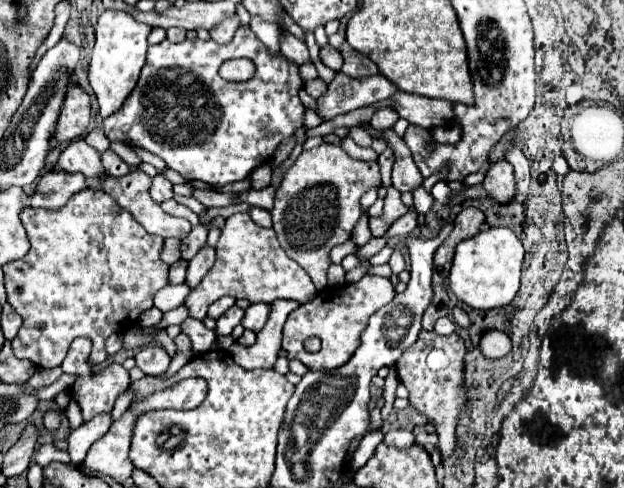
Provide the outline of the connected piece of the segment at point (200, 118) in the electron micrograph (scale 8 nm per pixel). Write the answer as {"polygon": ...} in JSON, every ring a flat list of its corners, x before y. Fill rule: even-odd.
{"polygon":[[239,28,239,30,235,32,235,38,233,38,227,46,221,46,221,44,217,44,217,42,213,42,213,40,207,40,207,42,203,42,203,40,197,40,197,42,185,40,185,42,181,42,181,44,173,44,173,42,169,42,169,40,163,40,161,44,149,46,147,62,145,62,145,66,143,66,143,70,141,70,141,76,139,76,137,86,133,88,133,94,129,94,129,98,125,100,125,106,121,106,121,110,117,110,117,114,111,114,109,118,103,120,103,130,105,130,105,134,107,134,107,138,109,138,111,142,113,142,113,140,125,140,125,138,129,138,133,144,137,144,137,146,141,146,141,148,145,148,145,150,157,154,159,158,163,158,163,160,167,162,169,168,173,168,175,172,179,172,179,174,181,174,183,178,187,178,187,180,203,180,203,182,207,182,207,184,225,186,225,184,237,182,237,180,245,180,257,166,269,162,271,156,273,156,273,152,277,150,277,146,279,146,285,138,293,136,293,130,295,130,295,128,303,126,303,112,305,112,305,106,301,104,301,100,299,100,299,96,297,96,297,92,299,92,301,86,303,86,303,82,301,82,301,78,299,78,299,68,297,68,297,64,289,62,289,60,287,60,285,56,281,56,281,54,279,54,279,56,273,56,273,54,265,48,265,44,263,44,249,28],[231,58,249,58,249,60,253,60,253,62,255,62,255,68,257,68,255,76,253,76,251,80,239,82,239,84,223,80,223,78,219,76,219,66,221,66,225,60,231,60]]}

